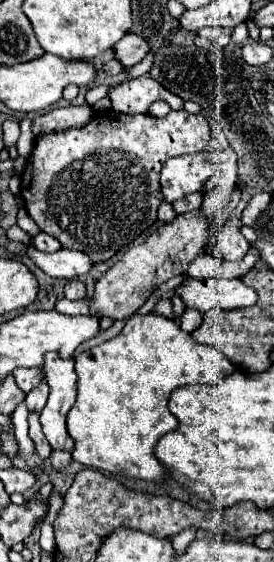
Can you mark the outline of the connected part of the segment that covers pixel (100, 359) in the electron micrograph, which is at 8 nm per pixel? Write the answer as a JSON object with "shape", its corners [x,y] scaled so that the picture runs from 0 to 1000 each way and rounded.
{"shape":[[[485,559],[420,601],[296,626],[274,641],[288,701],[245,737],[245,765],[274,779],[266,819],[361,840],[536,858],[624,851],[566,815],[566,790],[646,758],[609,722],[624,698],[682,683],[799,683],[858,662],[799,623],[719,612],[646,573],[580,559]]]}

